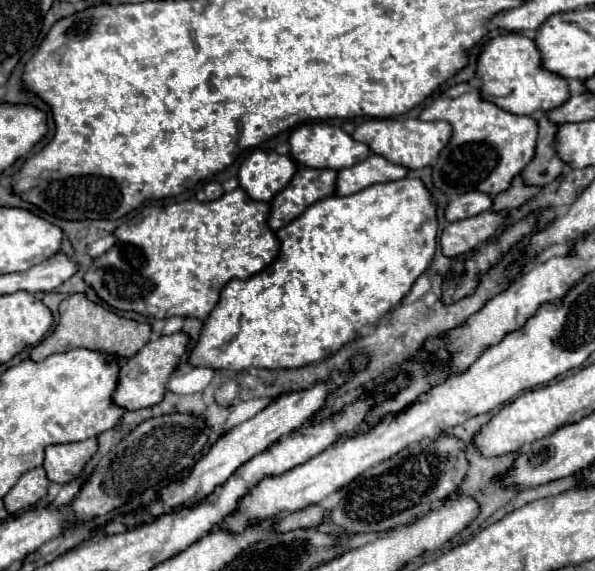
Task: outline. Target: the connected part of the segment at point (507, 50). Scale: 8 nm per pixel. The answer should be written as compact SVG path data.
M518 33L498 35L482 47L482 51L476 59L476 79L480 81L482 99L486 99L486 101L494 103L496 107L500 107L508 113L514 113L514 115L532 115L536 111L550 111L550 109L562 105L568 97L568 83L560 75L540 69L540 53L534 47L534 41L526 39Z

